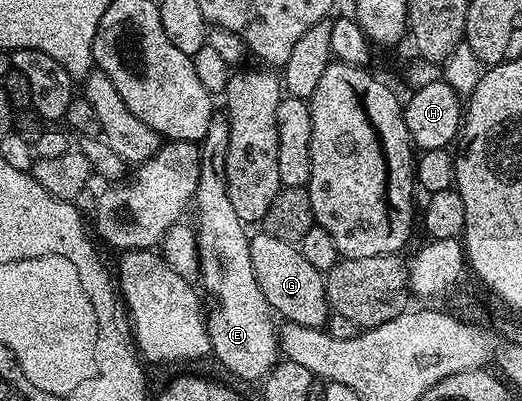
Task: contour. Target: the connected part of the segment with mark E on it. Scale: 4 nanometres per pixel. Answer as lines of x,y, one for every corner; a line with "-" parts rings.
216,113
210,118
208,133
200,140
200,177
194,190
193,210
198,210
196,232
199,245
200,282
214,298
218,311
209,312
206,331
210,334
213,358
223,363
225,370
245,373
251,381
261,381
280,362
279,328
274,327
272,314
264,293
252,273
250,235
247,224
236,217
232,201
228,201
228,137
227,116

